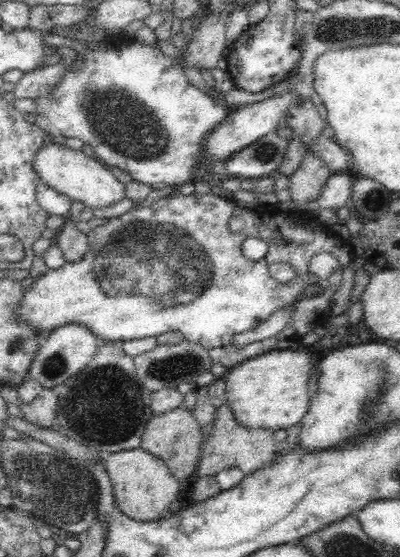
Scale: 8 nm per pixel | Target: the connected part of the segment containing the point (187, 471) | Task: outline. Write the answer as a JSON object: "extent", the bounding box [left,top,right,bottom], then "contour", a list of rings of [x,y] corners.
{"extent":[141,407,207,487],"contour":[[[178,407],[153,415],[144,431],[141,447],[164,461],[183,487],[184,484],[193,483],[193,474],[197,470],[206,432],[207,429],[197,423],[192,410]]]}

